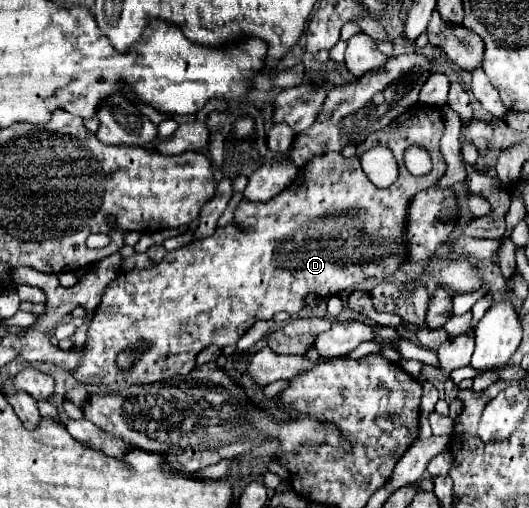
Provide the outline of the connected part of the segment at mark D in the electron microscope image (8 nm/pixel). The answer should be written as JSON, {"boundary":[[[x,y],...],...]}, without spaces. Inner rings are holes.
{"boundary":[[[426,106],[426,110],[406,110],[400,114],[400,118],[396,118],[396,122],[392,122],[392,126],[376,132],[376,140],[364,142],[362,150],[358,150],[354,156],[344,158],[340,152],[316,156],[312,162],[308,162],[308,166],[304,166],[304,170],[298,170],[298,176],[286,190],[268,202],[252,202],[242,198],[234,212],[236,222],[218,226],[212,236],[180,246],[178,250],[168,252],[160,262],[152,262],[148,254],[132,254],[122,258],[118,278],[108,284],[108,290],[104,290],[104,298],[94,312],[86,336],[84,356],[74,372],[74,378],[86,386],[126,390],[130,386],[152,384],[164,378],[170,380],[174,376],[186,376],[196,366],[196,356],[202,348],[232,346],[254,322],[272,320],[272,316],[282,310],[290,316],[296,316],[302,310],[302,300],[308,292],[328,298],[370,278],[388,280],[408,262],[404,226],[412,196],[434,186],[446,172],[446,162],[442,166],[442,154],[438,148],[442,134],[442,110],[432,110],[430,106]],[[374,144],[386,144],[394,152],[400,168],[398,180],[388,188],[376,188],[360,168],[360,154]],[[410,144],[422,144],[430,152],[434,164],[430,174],[416,178],[406,170],[404,150]],[[238,224],[254,226],[256,230],[246,234],[238,230]],[[140,342],[148,342],[152,348],[146,350],[130,370],[120,370],[116,366],[116,356],[122,352],[122,348],[132,348]]]}

